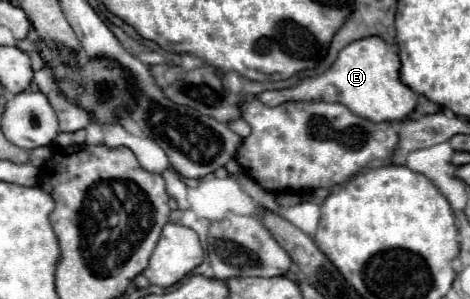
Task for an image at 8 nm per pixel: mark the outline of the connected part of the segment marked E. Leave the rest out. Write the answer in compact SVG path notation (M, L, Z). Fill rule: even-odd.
M366 37L360 41L354 41L346 45L336 63L322 75L310 77L300 81L292 89L282 91L262 91L256 95L258 101L264 105L282 105L284 101L338 101L350 107L356 115L362 115L364 119L370 119L374 123L396 123L410 117L410 113L416 109L418 95L400 81L400 59L398 55L388 55L388 45L380 37Z

